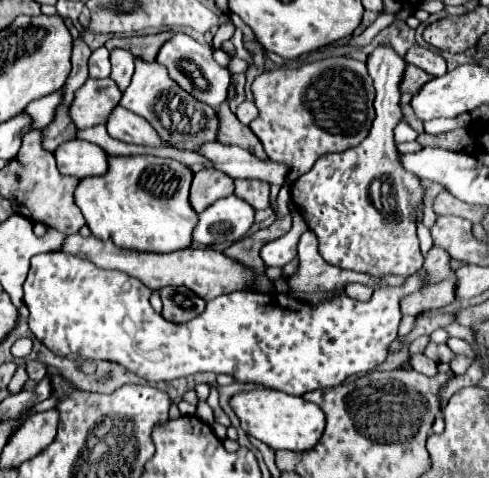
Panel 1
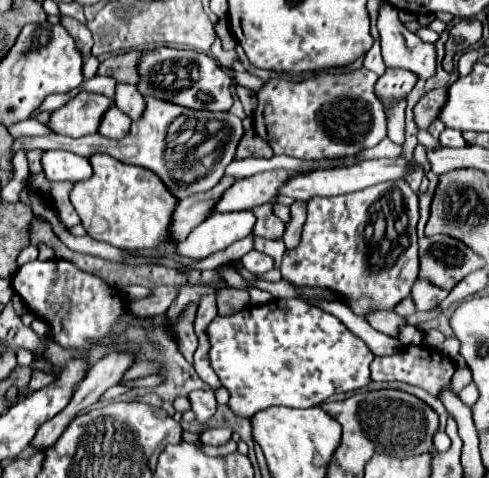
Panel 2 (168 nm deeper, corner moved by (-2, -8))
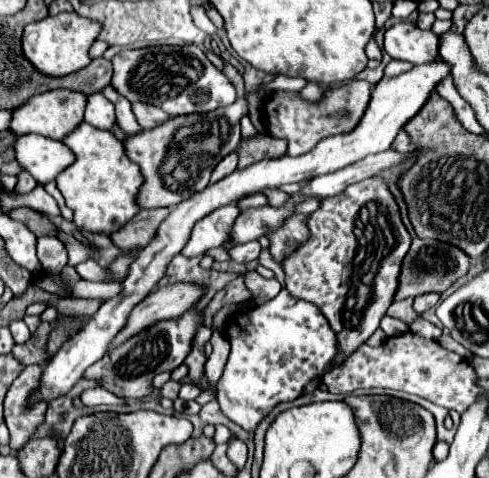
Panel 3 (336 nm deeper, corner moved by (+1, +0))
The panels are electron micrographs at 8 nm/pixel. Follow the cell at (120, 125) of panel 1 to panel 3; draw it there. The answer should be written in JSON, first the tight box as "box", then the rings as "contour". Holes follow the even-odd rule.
{"box":[85,92,117,130],"contour":[[[99,92],[87,96],[85,122],[95,126],[95,128],[99,128],[99,130],[113,130],[113,126],[117,124],[115,106]]]}

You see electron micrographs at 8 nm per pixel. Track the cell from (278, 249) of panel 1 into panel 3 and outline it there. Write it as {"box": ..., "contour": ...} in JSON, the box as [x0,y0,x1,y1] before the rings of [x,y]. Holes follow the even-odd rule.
{"box":[229,240,261,264],"contour":[[[253,240],[253,242],[247,242],[247,244],[233,246],[229,250],[229,256],[231,256],[231,260],[235,260],[239,264],[247,264],[251,260],[257,260],[259,252],[261,252],[261,244],[257,240]]]}

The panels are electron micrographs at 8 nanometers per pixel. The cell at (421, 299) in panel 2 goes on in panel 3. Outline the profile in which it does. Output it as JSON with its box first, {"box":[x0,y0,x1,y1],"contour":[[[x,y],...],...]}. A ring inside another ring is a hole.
{"box":[413,292,441,314],"contour":[[[437,292],[421,294],[421,296],[417,296],[417,298],[415,298],[413,308],[415,308],[415,312],[417,312],[417,314],[423,314],[423,312],[425,312],[425,310],[429,310],[431,306],[435,306],[435,304],[439,302],[439,298],[441,298],[441,294],[437,294]]]}

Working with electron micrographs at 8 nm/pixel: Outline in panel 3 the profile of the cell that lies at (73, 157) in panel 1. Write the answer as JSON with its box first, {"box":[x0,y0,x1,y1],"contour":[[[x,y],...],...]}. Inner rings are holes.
{"box":[15,134,75,186],"contour":[[[25,134],[19,136],[15,144],[17,160],[29,174],[37,180],[39,186],[55,180],[63,168],[69,168],[75,162],[75,154],[59,140],[43,138],[39,134]]]}

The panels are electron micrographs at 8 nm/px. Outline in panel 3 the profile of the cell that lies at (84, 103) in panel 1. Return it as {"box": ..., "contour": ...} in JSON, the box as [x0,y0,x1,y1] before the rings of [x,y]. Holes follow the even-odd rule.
{"box":[9,90,87,140],"contour":[[[51,90],[51,92],[43,92],[33,96],[27,104],[19,106],[13,114],[13,122],[9,126],[9,130],[13,130],[15,134],[41,134],[53,140],[63,140],[63,136],[69,136],[75,126],[79,126],[83,122],[83,112],[87,106],[87,94],[83,92],[71,92],[71,90]]]}

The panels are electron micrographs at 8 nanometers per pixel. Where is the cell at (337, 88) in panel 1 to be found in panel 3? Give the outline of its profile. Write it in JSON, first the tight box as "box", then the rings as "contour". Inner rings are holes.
{"box":[265,80,371,156],"contour":[[[349,80],[337,88],[325,90],[323,98],[317,102],[303,100],[299,92],[275,92],[273,98],[265,100],[265,132],[273,138],[287,140],[287,154],[299,156],[309,152],[319,140],[333,134],[347,134],[359,124],[367,104],[371,100],[371,84],[365,80]],[[285,96],[285,98],[283,98]],[[285,100],[285,102],[283,102]]]}

